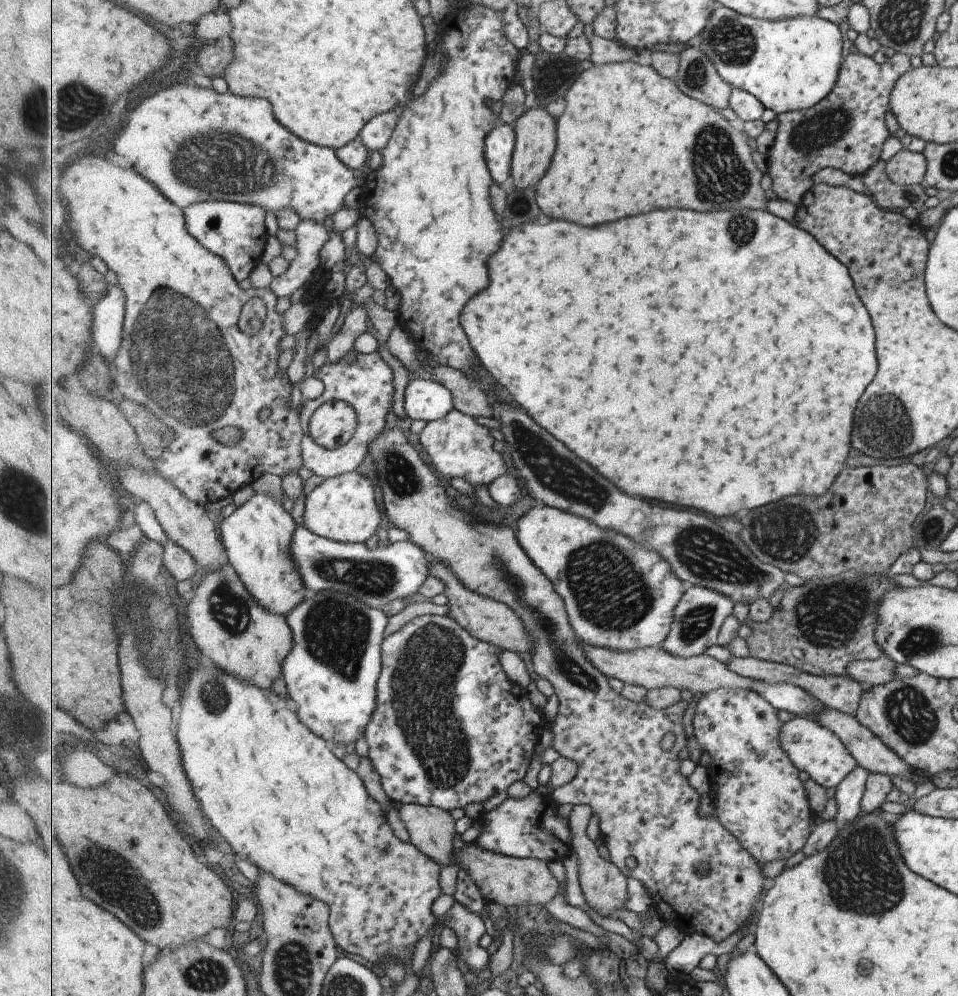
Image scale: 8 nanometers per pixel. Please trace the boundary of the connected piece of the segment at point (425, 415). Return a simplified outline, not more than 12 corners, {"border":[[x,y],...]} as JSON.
{"border":[[416,378],[405,393],[414,421],[443,419],[455,409],[440,381]]}

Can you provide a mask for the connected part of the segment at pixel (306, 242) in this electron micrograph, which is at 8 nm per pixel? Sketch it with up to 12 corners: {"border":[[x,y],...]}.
{"border":[[302,221],[299,256],[273,285],[292,296],[320,268],[320,254],[332,236],[330,224]]}

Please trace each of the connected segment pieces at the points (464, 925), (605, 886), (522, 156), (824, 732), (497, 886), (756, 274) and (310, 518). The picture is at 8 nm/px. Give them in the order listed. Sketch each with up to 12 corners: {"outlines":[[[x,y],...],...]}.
{"outlines":[[[458,902],[444,928],[458,934],[457,952],[480,980],[489,968],[480,946],[486,920]],[[590,804],[568,817],[586,901],[606,918],[628,908],[629,876],[586,833]],[[535,106],[515,128],[512,176],[530,188],[546,176],[558,124]],[[808,717],[781,748],[826,788],[860,766],[841,737]],[[466,844],[466,867],[486,901],[548,904],[561,880],[542,859]],[[768,210],[516,228],[484,366],[624,492],[822,496],[878,358]],[[357,471],[309,490],[306,526],[368,542],[382,524],[378,490]]]}

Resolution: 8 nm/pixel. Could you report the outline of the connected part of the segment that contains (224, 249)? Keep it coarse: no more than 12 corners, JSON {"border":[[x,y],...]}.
{"border":[[214,200],[185,209],[192,236],[251,278],[268,244],[266,209]]}

